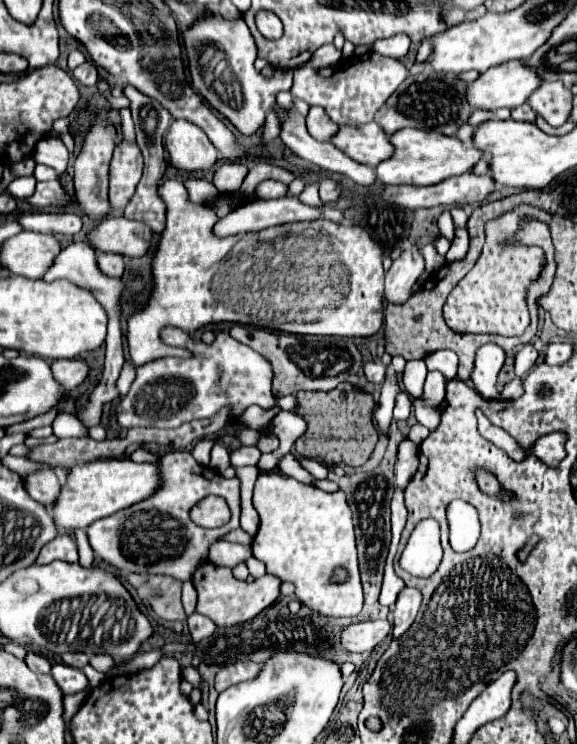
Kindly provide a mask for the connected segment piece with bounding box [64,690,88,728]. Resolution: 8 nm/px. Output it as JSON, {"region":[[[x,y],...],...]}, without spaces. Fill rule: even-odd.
{"region":[[[88,690],[86,692],[80,692],[80,694],[72,694],[72,696],[64,696],[64,720],[66,720],[66,728],[70,724],[70,718],[76,714],[78,706],[84,702]]]}

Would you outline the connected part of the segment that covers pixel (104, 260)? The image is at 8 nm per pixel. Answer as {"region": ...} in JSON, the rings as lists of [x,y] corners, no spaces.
{"region":[[[100,252],[96,256],[96,262],[98,262],[100,270],[104,270],[104,274],[108,274],[110,278],[120,278],[124,272],[124,256]]]}

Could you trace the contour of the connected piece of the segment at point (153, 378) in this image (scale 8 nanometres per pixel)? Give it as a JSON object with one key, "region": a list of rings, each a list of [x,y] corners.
{"region":[[[164,328],[162,338],[164,342],[184,346],[194,354],[192,358],[160,358],[136,368],[136,380],[132,382],[130,392],[114,408],[114,416],[120,428],[176,428],[196,418],[210,418],[226,404],[232,406],[228,422],[236,424],[246,406],[258,404],[262,408],[270,408],[276,404],[270,392],[270,364],[264,356],[240,344],[228,332],[220,332],[212,346],[204,346],[202,340],[194,340],[176,328]]]}

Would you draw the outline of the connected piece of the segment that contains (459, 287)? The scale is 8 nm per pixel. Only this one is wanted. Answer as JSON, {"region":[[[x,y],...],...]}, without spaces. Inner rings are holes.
{"region":[[[498,218],[490,220],[484,226],[486,244],[476,266],[460,284],[456,284],[444,304],[444,318],[446,324],[452,326],[452,330],[520,336],[528,328],[530,316],[526,308],[526,288],[538,276],[540,266],[544,264],[544,254],[534,246],[500,246],[506,236],[516,232],[516,228],[510,232],[508,228],[510,226]]]}

